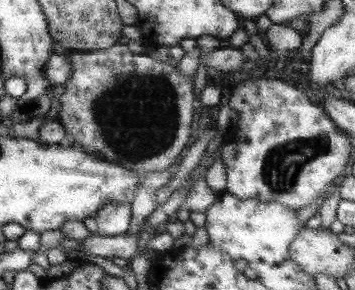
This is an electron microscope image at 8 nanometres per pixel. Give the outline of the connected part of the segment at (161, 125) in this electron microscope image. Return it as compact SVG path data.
M126 42L113 45L100 51L72 51L67 55L71 68L73 68L73 76L65 84L65 93L59 96L59 115L57 120L62 124L67 134L75 139L75 145L81 148L91 148L101 154L109 162L124 166L130 171L137 174L147 174L151 172L164 172L169 166L175 162L175 158L179 158L181 150L185 148L185 144L189 142L191 136L191 124L193 124L193 114L195 114L195 88L193 88L193 78L179 73L177 67L149 57L149 54L135 54L129 50Z

